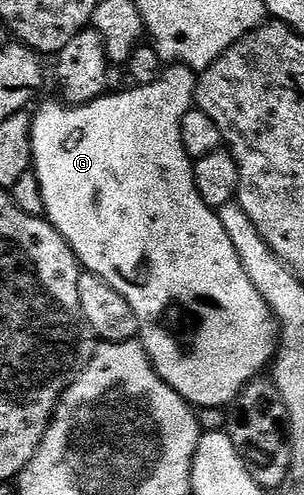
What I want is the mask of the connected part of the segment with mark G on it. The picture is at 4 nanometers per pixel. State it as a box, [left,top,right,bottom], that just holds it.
[32,65,279,408]

